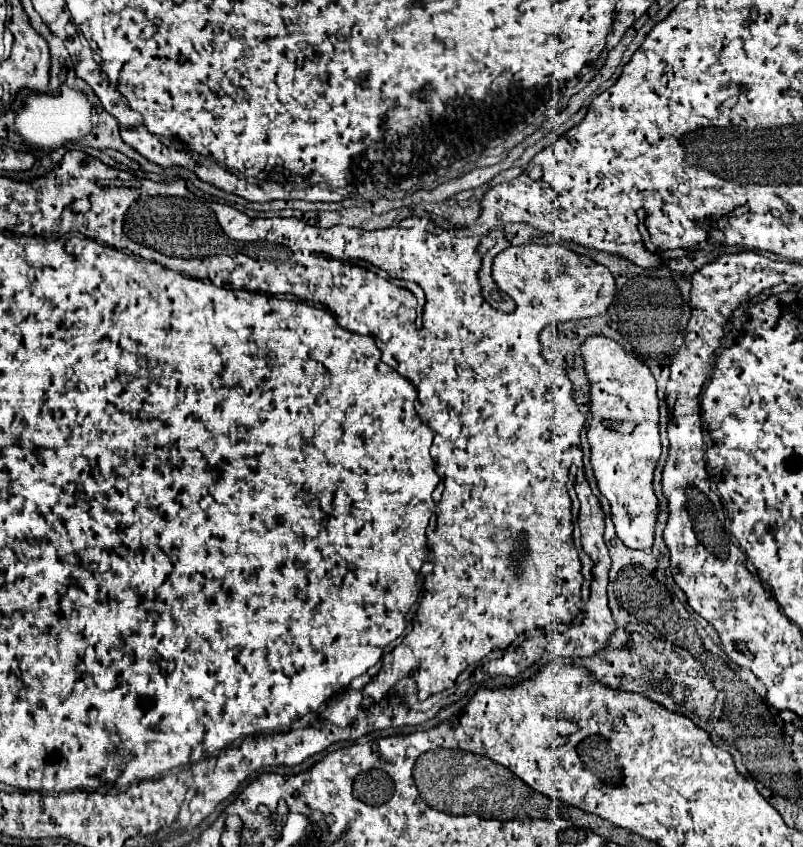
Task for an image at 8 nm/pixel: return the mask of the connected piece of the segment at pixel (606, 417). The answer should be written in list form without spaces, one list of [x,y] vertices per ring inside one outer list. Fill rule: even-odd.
[[[590,337],[590,341],[582,345],[582,355],[592,385],[588,443],[598,489],[610,501],[612,521],[620,541],[630,549],[652,549],[654,527],[658,523],[658,497],[654,495],[652,481],[662,451],[656,381],[640,359],[626,353],[612,339]],[[618,423],[634,423],[634,435],[626,435]],[[618,431],[622,431],[622,435],[618,435]]]

